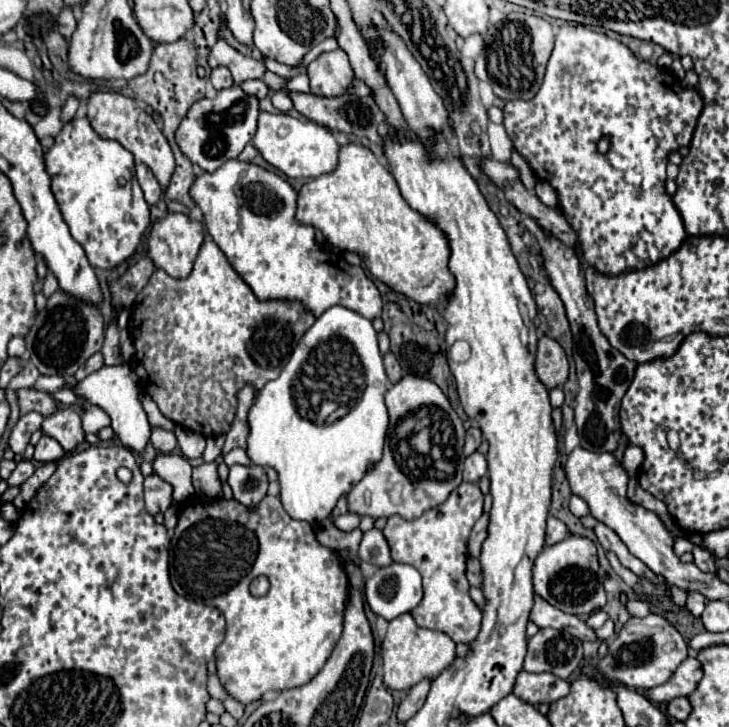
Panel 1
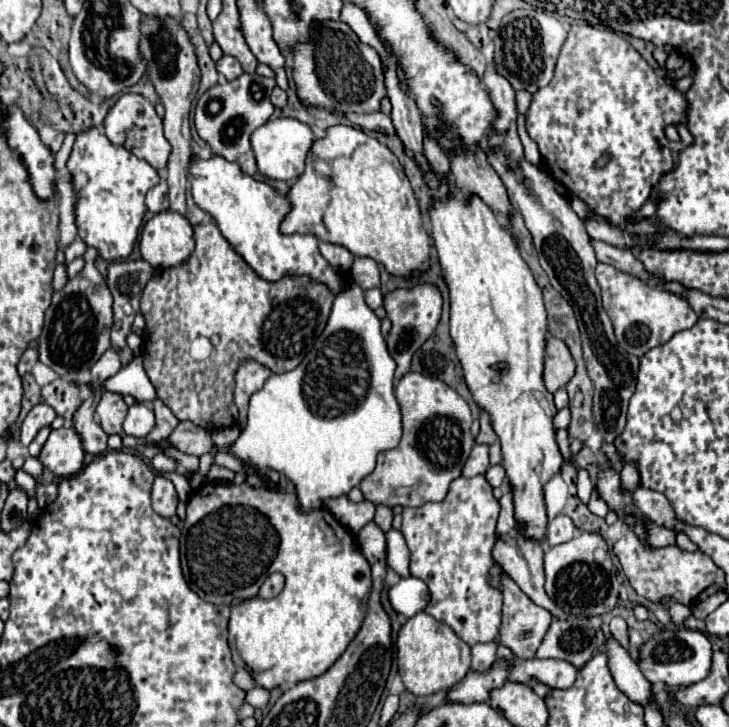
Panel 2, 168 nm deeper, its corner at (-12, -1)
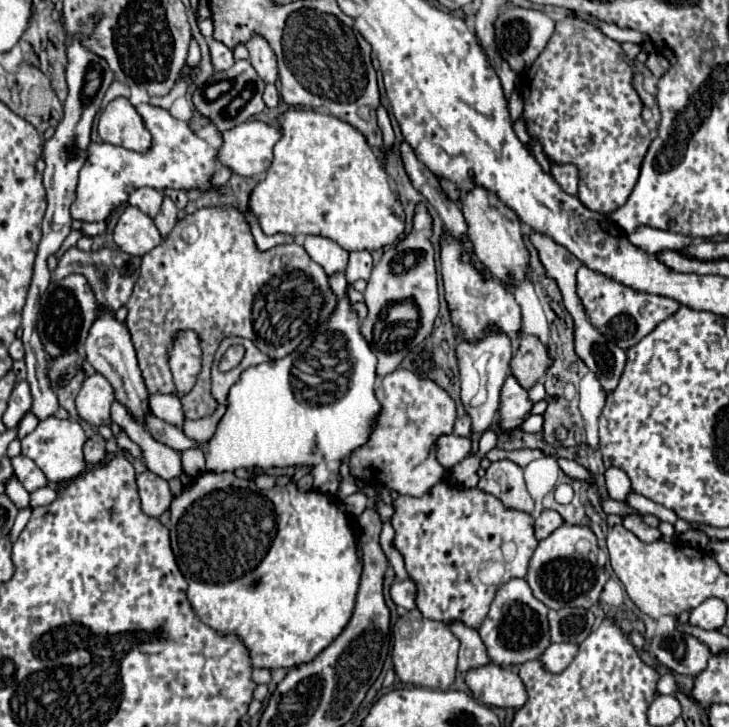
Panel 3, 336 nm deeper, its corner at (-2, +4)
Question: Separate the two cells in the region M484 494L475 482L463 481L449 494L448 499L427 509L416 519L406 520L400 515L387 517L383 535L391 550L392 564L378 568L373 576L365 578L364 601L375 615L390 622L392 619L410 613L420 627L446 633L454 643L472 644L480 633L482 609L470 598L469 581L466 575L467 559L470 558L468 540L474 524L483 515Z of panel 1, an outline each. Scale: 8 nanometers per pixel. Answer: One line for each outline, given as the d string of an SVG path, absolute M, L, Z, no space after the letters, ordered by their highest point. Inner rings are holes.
M463 481L441 505L427 509L412 520L392 515L387 517L383 528L392 562L412 565L422 576L422 601L409 612L414 622L420 627L446 633L457 644L472 644L478 638L482 624L482 609L468 593L471 585L466 569L470 558L468 540L474 524L483 515L484 496L477 483Z
M392 562L365 578L364 601L388 622L412 611L422 598L422 576L412 565Z

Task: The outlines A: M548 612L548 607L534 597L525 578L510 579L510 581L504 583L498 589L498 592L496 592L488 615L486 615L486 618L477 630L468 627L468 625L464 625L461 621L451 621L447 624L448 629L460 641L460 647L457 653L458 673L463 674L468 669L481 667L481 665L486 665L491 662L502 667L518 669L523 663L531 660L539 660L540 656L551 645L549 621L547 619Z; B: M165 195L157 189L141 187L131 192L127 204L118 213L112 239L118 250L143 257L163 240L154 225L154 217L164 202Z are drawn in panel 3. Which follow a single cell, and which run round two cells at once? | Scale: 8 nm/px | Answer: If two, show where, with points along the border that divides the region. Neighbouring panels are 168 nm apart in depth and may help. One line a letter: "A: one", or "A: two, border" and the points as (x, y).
A: two, border (477, 630), (487, 656), (491, 661)
B: two, border (127, 204), (137, 206), (153, 219)

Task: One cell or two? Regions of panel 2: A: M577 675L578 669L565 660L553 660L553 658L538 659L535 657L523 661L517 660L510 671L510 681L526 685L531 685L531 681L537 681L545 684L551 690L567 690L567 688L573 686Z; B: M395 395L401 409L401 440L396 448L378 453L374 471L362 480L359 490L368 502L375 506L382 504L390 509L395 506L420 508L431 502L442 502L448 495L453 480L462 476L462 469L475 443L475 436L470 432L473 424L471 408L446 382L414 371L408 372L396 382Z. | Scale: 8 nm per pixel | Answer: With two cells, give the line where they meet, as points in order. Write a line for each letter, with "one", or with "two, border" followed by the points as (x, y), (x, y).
A: one
B: one

